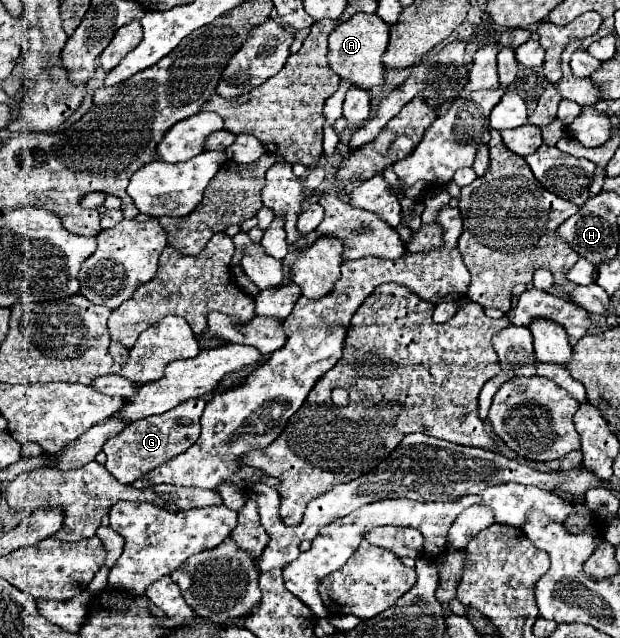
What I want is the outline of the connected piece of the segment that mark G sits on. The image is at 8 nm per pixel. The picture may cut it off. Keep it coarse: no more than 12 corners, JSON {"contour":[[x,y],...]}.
{"contour":[[203,399],[129,423],[103,445],[135,483],[199,439]]}

